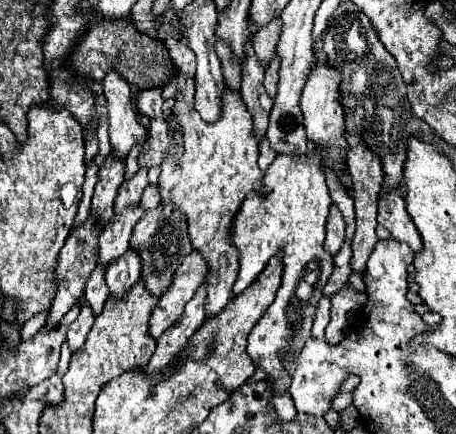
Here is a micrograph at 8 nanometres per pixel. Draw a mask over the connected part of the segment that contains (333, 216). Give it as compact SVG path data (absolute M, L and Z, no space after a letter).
M337 205L329 207L329 217L327 217L327 227L325 229L327 229L325 247L331 255L335 255L345 241L345 223L343 223L343 215L337 209Z

